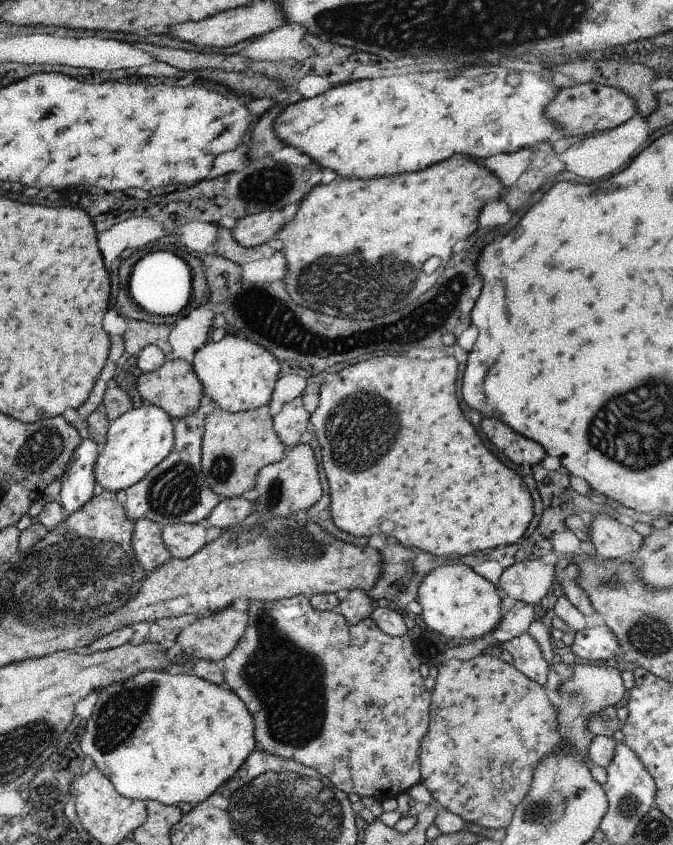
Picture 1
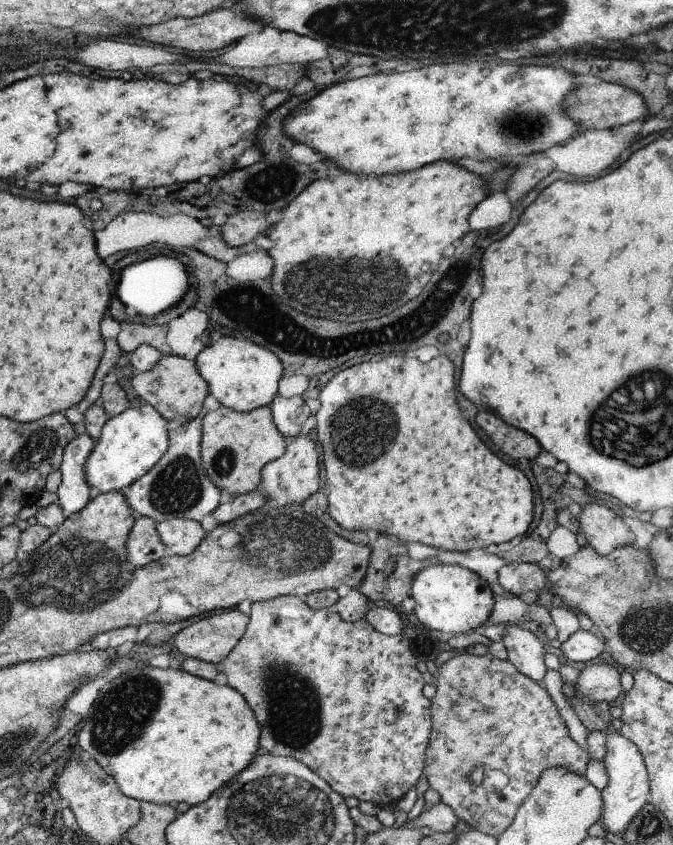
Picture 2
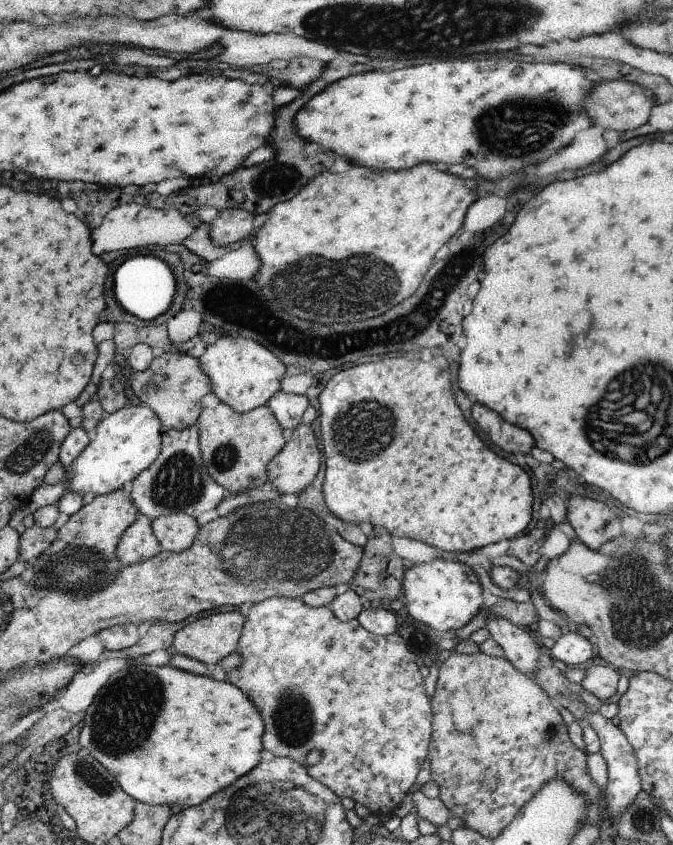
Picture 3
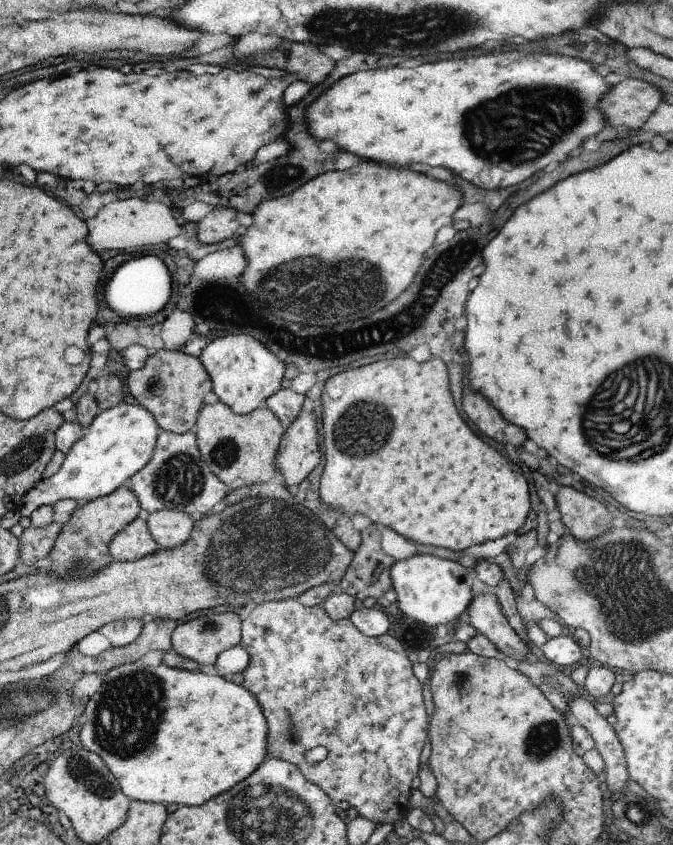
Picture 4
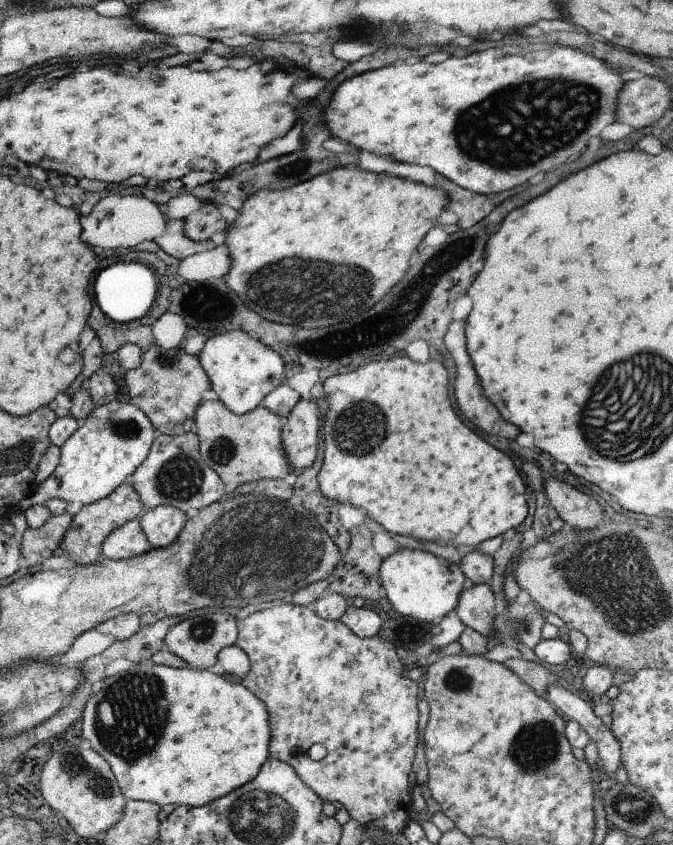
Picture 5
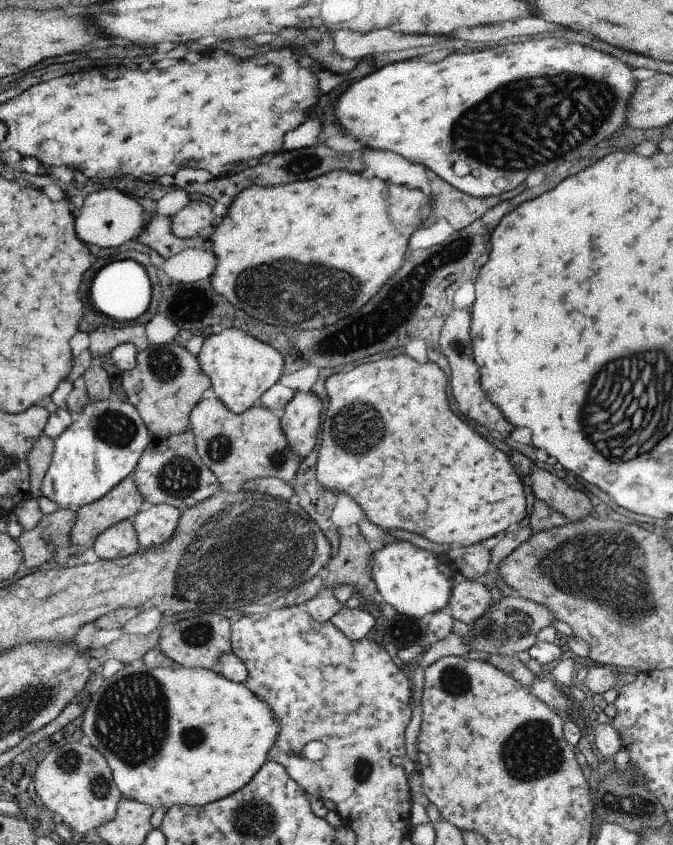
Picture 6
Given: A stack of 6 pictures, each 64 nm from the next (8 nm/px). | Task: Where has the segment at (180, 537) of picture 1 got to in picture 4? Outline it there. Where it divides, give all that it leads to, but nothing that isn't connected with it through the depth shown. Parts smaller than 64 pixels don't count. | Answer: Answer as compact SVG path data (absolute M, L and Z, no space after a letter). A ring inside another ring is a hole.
M157 510L155 514L145 516L145 528L159 546L159 550L171 550L187 540L193 520L177 510Z

